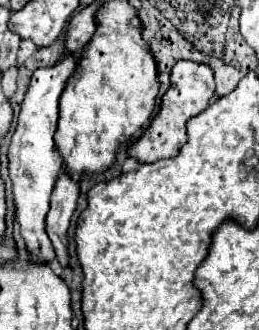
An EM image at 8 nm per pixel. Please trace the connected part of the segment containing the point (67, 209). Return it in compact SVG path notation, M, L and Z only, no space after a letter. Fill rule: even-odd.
M60 175L60 179L56 181L56 193L52 193L52 201L50 201L50 211L46 217L46 231L48 237L54 245L56 251L56 259L60 261L60 265L64 269L70 269L68 265L68 227L70 227L70 219L76 211L78 205L78 183L74 179L68 179L68 175Z

